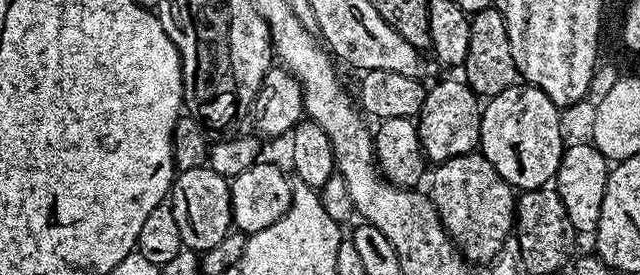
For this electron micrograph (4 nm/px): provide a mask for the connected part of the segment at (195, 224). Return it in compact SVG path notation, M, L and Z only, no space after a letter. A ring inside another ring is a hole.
M210 166L186 169L172 180L170 202L174 209L174 221L178 221L178 233L187 250L203 253L214 249L233 230L232 188Z

